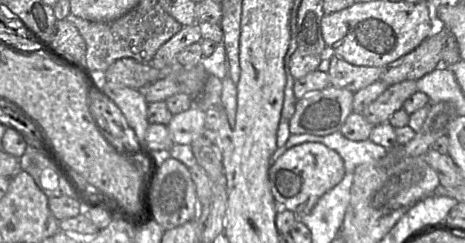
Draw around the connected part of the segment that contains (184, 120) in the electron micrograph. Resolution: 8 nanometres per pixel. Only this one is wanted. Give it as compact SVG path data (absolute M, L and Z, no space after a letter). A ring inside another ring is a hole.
M194 105L187 111L173 115L167 125L174 144L190 145L205 129L205 112Z

